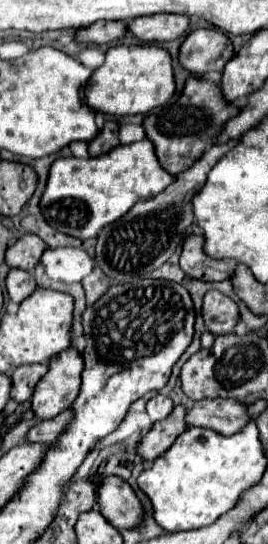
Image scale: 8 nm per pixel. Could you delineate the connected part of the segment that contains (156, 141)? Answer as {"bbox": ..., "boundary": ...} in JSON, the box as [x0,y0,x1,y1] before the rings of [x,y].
{"bbox":[143,76,239,176],"boundary":[[[191,76],[185,82],[183,94],[175,102],[169,102],[163,108],[155,108],[145,116],[143,128],[147,132],[147,138],[155,146],[161,166],[175,176],[191,168],[191,164],[195,164],[195,160],[199,160],[201,154],[217,142],[217,136],[223,130],[225,122],[229,118],[235,118],[237,114],[239,108],[225,100],[221,86],[217,82]]]}

